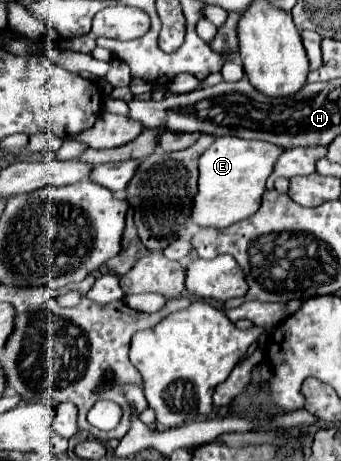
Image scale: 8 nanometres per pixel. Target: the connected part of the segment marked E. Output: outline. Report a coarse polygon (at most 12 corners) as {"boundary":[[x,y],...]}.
{"boundary":[[219,136],[199,160],[191,222],[255,214],[283,148]]}

